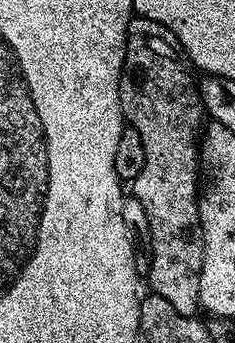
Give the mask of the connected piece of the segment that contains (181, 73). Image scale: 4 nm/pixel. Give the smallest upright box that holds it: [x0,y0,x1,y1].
[119,16,205,317]

